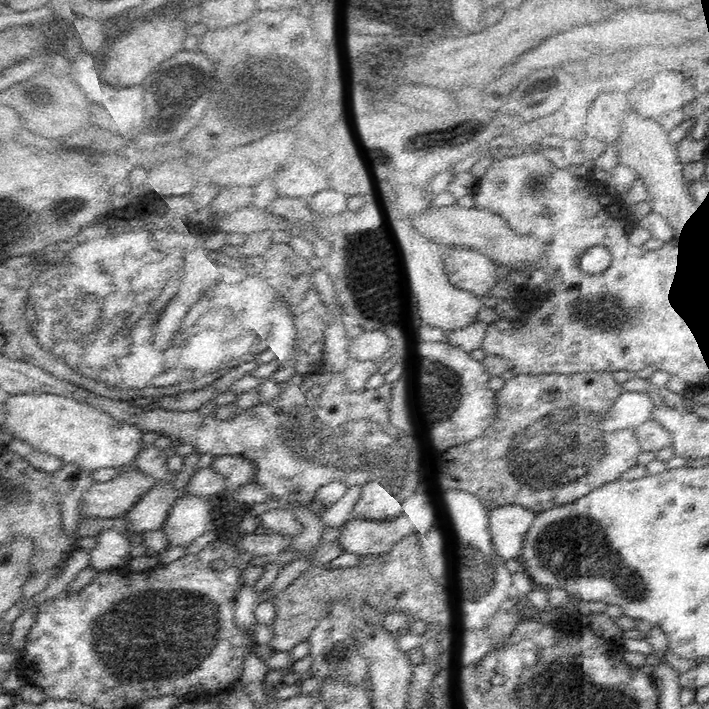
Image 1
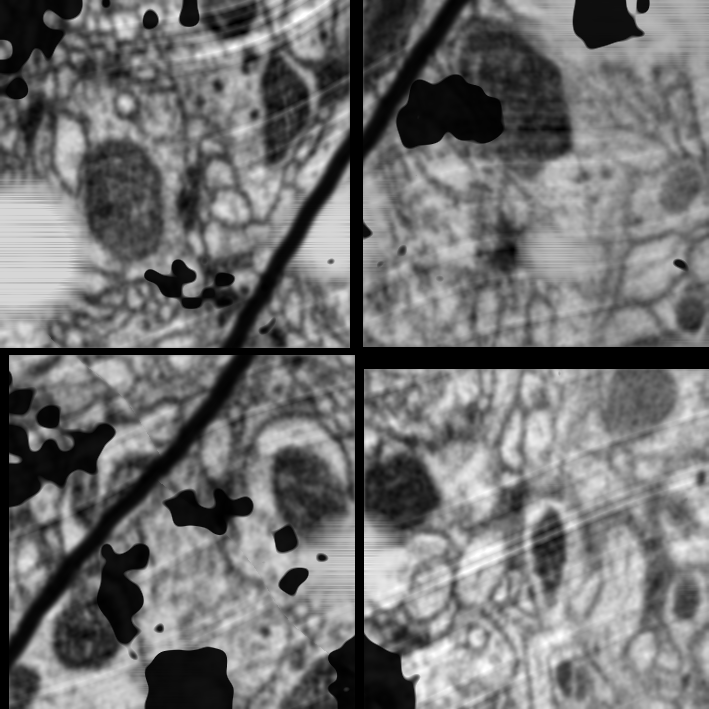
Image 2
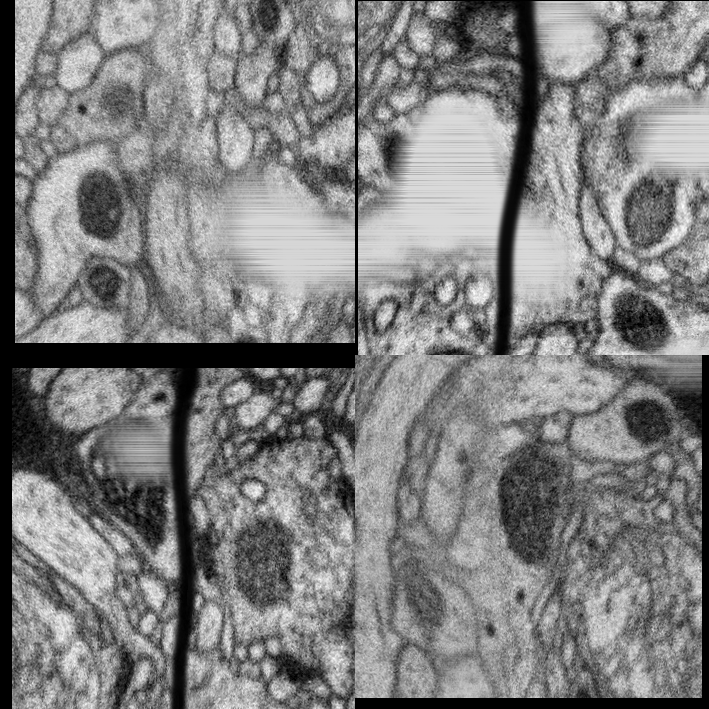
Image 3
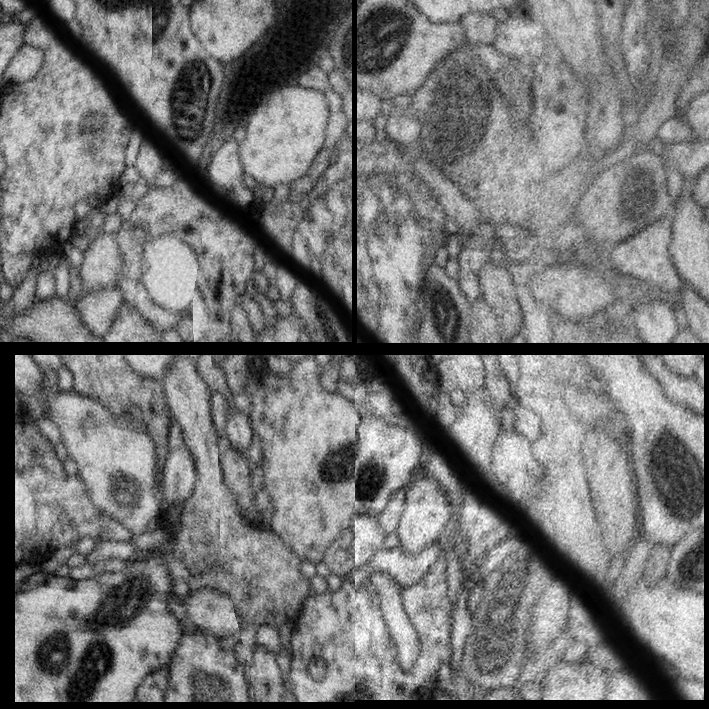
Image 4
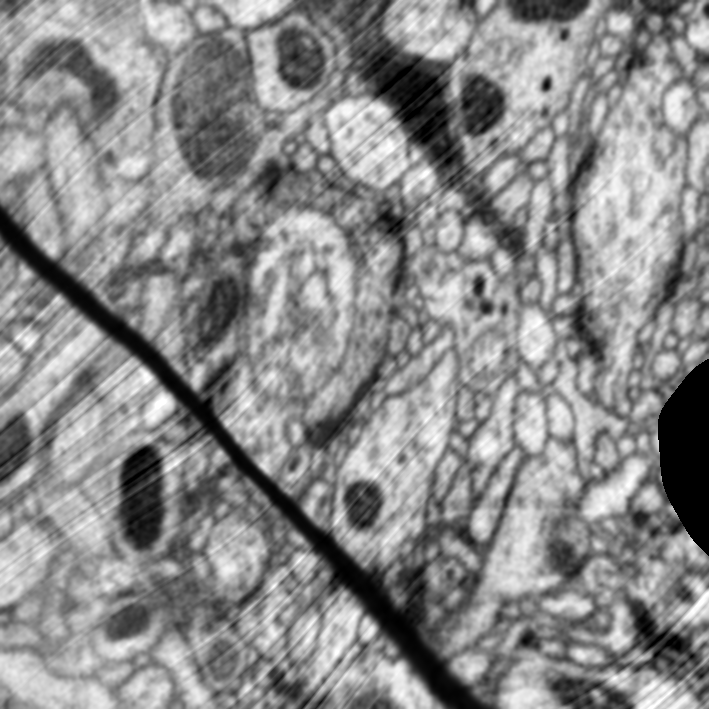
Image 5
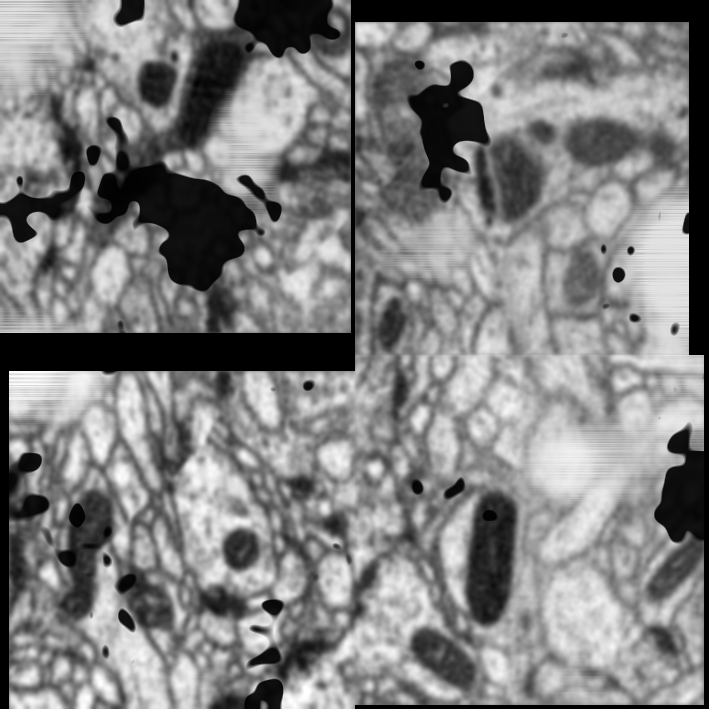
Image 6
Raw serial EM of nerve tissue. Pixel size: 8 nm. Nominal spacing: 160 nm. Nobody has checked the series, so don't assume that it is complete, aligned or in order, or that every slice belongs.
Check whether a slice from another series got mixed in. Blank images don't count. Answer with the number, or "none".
none

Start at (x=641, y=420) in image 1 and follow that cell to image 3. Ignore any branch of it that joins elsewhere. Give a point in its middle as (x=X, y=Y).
(x=556, y=349)

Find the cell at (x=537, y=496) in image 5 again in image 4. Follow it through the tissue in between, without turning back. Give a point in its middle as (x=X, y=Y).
(x=95, y=365)

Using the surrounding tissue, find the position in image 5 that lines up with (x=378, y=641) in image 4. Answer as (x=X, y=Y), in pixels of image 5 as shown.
(x=320, y=631)

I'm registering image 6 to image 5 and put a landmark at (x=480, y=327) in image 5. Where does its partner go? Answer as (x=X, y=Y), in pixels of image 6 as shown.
(x=152, y=306)

